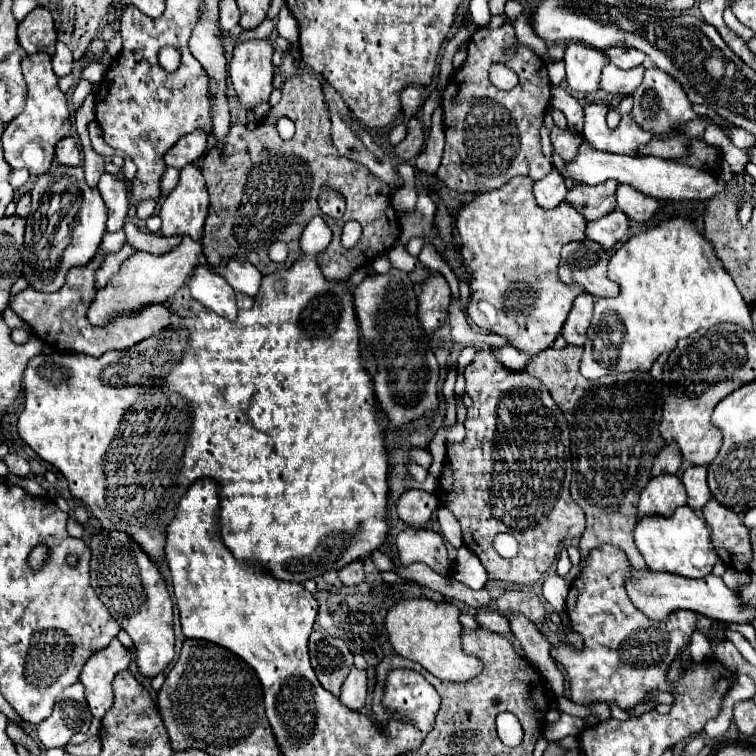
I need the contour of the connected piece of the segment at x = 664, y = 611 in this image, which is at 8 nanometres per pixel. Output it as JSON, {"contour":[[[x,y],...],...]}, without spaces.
{"contour":[[[643,569],[643,571],[629,573],[625,579],[625,587],[627,587],[627,595],[637,605],[637,609],[641,609],[641,613],[645,613],[653,621],[667,621],[669,615],[677,609],[691,609],[695,613],[725,623],[749,623],[755,617],[755,611],[743,607],[739,595],[731,591],[723,583],[723,579],[713,573],[701,579],[687,579],[675,573]]]}

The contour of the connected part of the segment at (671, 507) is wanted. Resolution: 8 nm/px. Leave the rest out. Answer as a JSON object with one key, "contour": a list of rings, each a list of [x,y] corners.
{"contour":[[[657,475],[651,477],[639,497],[639,517],[645,513],[673,515],[673,511],[687,503],[685,485],[677,475]]]}

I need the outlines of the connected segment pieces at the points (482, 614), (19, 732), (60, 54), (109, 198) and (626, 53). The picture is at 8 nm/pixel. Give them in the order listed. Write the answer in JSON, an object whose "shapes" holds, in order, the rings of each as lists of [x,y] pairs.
{"shapes":[[[[489,607],[489,609],[477,609],[475,619],[477,619],[477,623],[479,623],[481,627],[493,629],[493,631],[497,631],[497,633],[501,633],[501,635],[505,635],[505,637],[509,637],[509,639],[513,641],[513,645],[515,645],[517,653],[521,653],[521,655],[523,655],[523,651],[521,651],[521,647],[519,647],[519,641],[513,637],[513,633],[511,633],[511,629],[509,629],[509,623],[505,621],[505,617],[501,617],[499,613],[495,613],[495,609],[493,609],[493,607]]],[[[9,723],[9,725],[7,725],[7,735],[11,737],[11,741],[15,741],[17,745],[23,745],[23,747],[27,747],[25,743],[33,741],[17,723]]],[[[57,43],[57,53],[53,55],[53,71],[57,77],[63,77],[67,73],[71,73],[73,69],[73,55],[69,51],[69,47],[65,43]]],[[[103,173],[97,187],[109,209],[107,231],[119,231],[127,219],[127,209],[129,209],[127,185],[119,173]]],[[[613,47],[607,49],[609,59],[613,65],[621,67],[621,69],[633,69],[637,65],[641,65],[645,61],[645,53],[641,53],[639,49],[623,49],[623,47]]]]}

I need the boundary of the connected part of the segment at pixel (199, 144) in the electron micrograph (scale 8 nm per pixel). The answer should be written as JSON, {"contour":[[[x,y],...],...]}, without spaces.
{"contour":[[[193,131],[185,137],[181,137],[165,155],[167,167],[183,169],[189,163],[195,163],[199,157],[203,157],[207,151],[207,133]]]}

